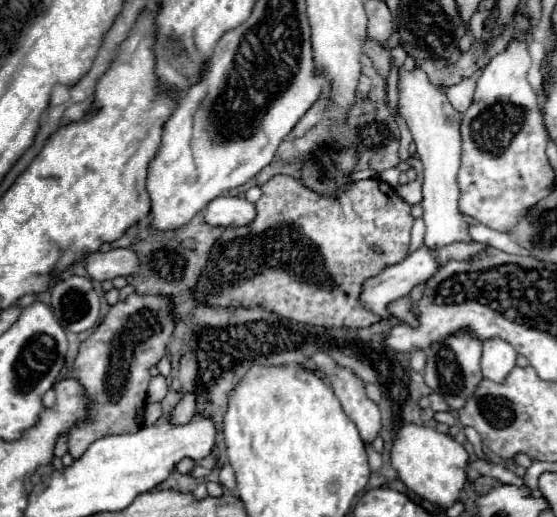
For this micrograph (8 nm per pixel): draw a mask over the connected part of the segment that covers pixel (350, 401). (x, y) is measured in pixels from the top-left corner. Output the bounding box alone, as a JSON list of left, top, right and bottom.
[311,353,381,443]

